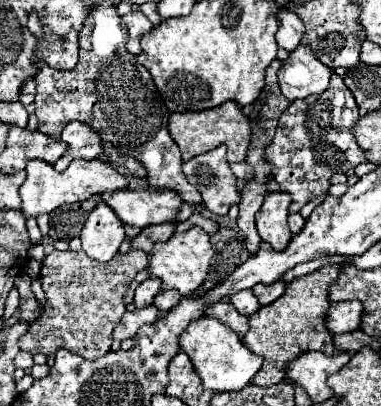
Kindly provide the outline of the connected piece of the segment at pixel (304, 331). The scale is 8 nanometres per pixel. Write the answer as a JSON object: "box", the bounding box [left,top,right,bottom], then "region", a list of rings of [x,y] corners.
{"box":[243,263,341,387],"region":[[[329,263],[309,275],[297,277],[291,281],[287,291],[271,305],[261,307],[255,311],[255,315],[249,317],[251,329],[243,337],[243,343],[255,353],[265,359],[259,373],[253,377],[255,385],[271,387],[279,381],[283,381],[283,363],[291,359],[291,355],[299,355],[299,351],[323,351],[323,353],[335,353],[333,335],[327,329],[327,307],[331,305],[329,289],[339,279],[341,265]]]}

